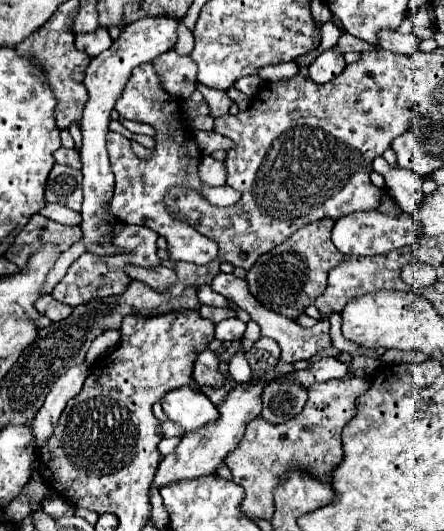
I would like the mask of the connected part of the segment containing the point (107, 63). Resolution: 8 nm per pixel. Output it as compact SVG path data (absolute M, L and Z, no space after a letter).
M143 17L139 21L133 21L129 25L123 27L119 39L113 41L113 45L103 51L101 55L93 57L93 61L87 67L85 73L85 87L89 91L89 101L85 105L83 111L83 119L81 119L81 135L83 135L83 147L81 147L81 163L83 163L83 223L81 223L81 231L83 231L83 243L85 249L89 253L123 253L113 245L113 223L117 223L117 219L113 217L109 203L113 197L113 171L109 165L109 155L107 155L107 147L105 147L105 137L109 133L109 115L115 107L115 101L119 99L127 79L131 77L131 71L147 61L153 61L155 57L171 51L177 43L177 27L179 21L175 21L173 17Z

